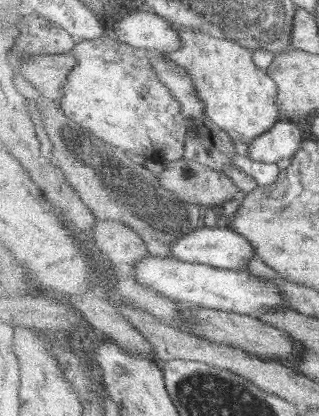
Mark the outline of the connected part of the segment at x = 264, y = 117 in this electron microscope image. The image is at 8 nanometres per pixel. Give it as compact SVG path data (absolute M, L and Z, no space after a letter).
M176 22L172 24L182 38L182 47L168 53L168 58L170 62L188 70L209 122L245 144L268 133L280 120L278 86L271 75L255 63L252 50L232 39L221 39L204 33L204 30L184 27Z

